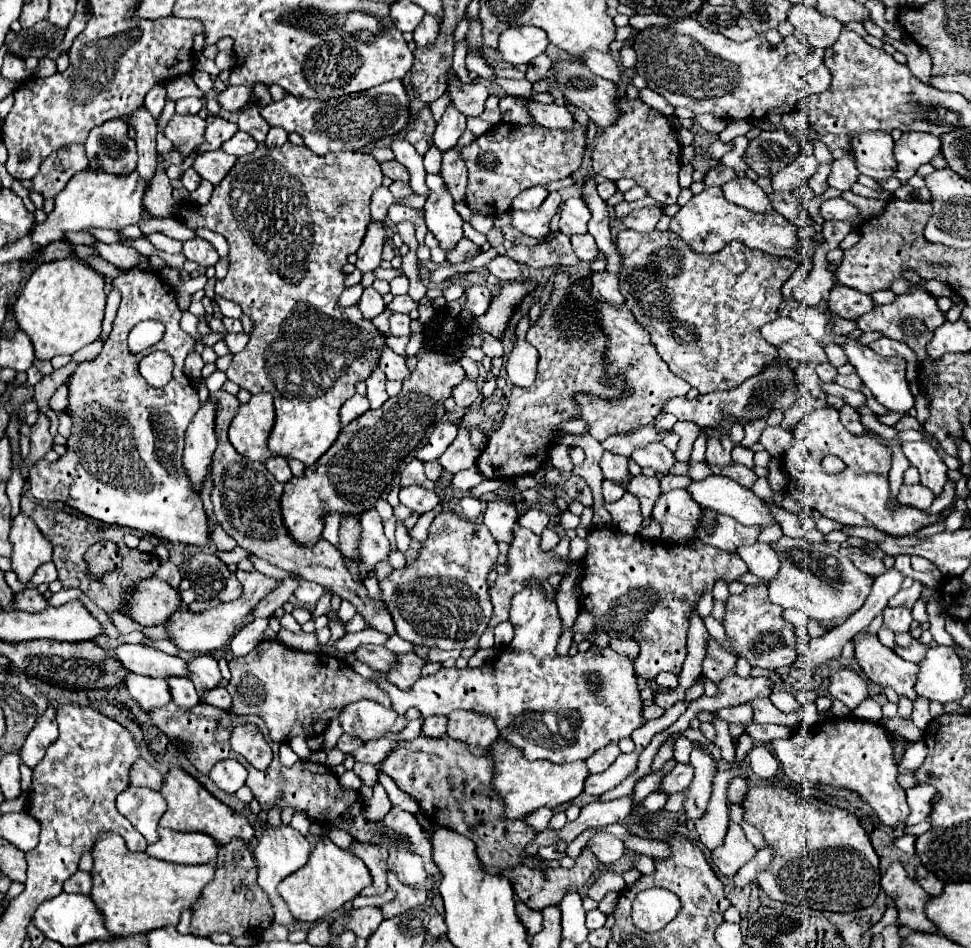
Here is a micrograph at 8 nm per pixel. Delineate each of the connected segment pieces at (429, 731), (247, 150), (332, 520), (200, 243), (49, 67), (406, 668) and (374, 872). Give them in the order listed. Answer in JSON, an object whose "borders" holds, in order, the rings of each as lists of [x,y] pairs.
{"borders":[[[[429,716],[423,720],[421,734],[429,736],[429,738],[441,738],[441,736],[445,736],[445,728],[447,728],[445,716]]],[[[235,132],[235,134],[221,146],[223,152],[233,154],[233,156],[251,154],[255,148],[257,148],[257,142],[255,142],[251,136],[247,136],[247,132]]],[[[329,512],[329,516],[325,516],[325,528],[323,528],[323,538],[335,546],[339,546],[339,536],[337,536],[339,520],[341,520],[341,514]]],[[[191,238],[183,242],[183,254],[187,260],[193,260],[201,266],[213,266],[219,260],[217,250],[203,238]]],[[[47,56],[42,58],[39,62],[35,75],[41,78],[49,77],[57,72],[56,62]]],[[[413,652],[397,654],[397,668],[393,668],[393,672],[387,672],[387,680],[401,690],[409,690],[415,680],[419,680],[423,664],[425,660]]],[[[353,842],[349,846],[349,852],[353,852],[357,858],[361,858],[365,862],[365,866],[371,872],[373,884],[363,888],[361,894],[363,896],[375,896],[375,894],[383,894],[387,890],[387,880],[385,880],[385,872],[387,872],[387,850],[377,846],[377,844],[361,844],[361,842]]]]}

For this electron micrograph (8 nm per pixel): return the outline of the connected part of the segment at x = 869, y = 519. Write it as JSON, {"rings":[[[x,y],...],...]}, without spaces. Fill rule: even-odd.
{"rings":[[[823,406],[807,414],[793,430],[793,444],[785,450],[783,464],[793,480],[789,494],[803,506],[803,510],[815,510],[821,516],[835,520],[843,526],[873,526],[891,536],[905,536],[933,524],[939,516],[925,516],[917,508],[899,506],[897,510],[887,508],[889,482],[887,468],[891,468],[891,450],[873,440],[867,432],[853,436],[839,420],[835,408]],[[825,456],[837,456],[845,462],[845,470],[839,474],[827,474],[821,468]]]}

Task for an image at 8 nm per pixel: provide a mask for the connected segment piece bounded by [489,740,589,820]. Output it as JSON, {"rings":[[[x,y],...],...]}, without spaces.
{"rings":[[[501,740],[493,742],[493,748],[489,748],[489,754],[493,758],[493,792],[503,800],[505,814],[503,818],[517,820],[523,818],[543,806],[555,810],[557,806],[571,802],[583,792],[585,778],[589,776],[585,762],[573,762],[573,764],[553,764],[547,760],[535,760],[529,762],[523,758],[523,754]]]}

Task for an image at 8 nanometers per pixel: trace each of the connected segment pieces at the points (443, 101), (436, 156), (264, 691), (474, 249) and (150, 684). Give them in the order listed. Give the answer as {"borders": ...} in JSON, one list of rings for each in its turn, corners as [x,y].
{"borders":[[[[446,91],[443,96],[431,103],[430,109],[435,120],[440,120],[450,101],[450,95]]],[[[431,146],[426,155],[424,155],[423,164],[427,174],[438,174],[441,169],[442,152],[435,146]]],[[[261,640],[247,656],[233,658],[229,662],[231,670],[231,680],[227,684],[227,692],[233,696],[233,708],[229,708],[231,714],[235,716],[245,716],[245,714],[255,714],[259,716],[273,742],[287,742],[293,736],[317,736],[321,734],[331,718],[337,718],[339,712],[349,704],[357,702],[363,698],[375,700],[387,708],[391,708],[391,700],[385,692],[381,692],[373,682],[367,678],[355,674],[343,660],[331,658],[327,654],[315,654],[315,652],[301,652],[301,650],[289,650],[285,644],[277,640]]],[[[463,237],[457,246],[447,253],[446,261],[451,264],[471,261],[481,253],[481,248]]],[[[127,674],[125,676],[125,686],[129,688],[131,696],[141,704],[145,712],[153,708],[161,708],[167,702],[171,702],[169,688],[165,680],[159,678],[149,678],[149,676],[139,676],[139,674]]]]}

